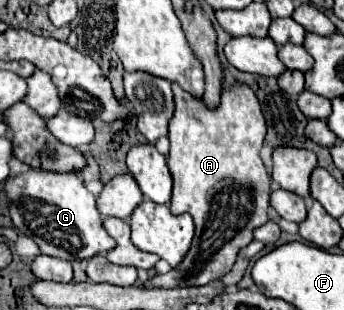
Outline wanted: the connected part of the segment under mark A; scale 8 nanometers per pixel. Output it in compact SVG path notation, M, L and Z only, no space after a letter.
M242 82L224 86L216 108L208 108L202 98L192 98L176 84L172 84L172 92L176 110L168 122L168 168L174 178L170 208L180 208L174 214L190 212L196 234L180 266L166 274L154 274L140 288L204 286L222 278L234 266L238 250L252 242L252 230L268 220L270 176L260 158L266 120L254 90Z

